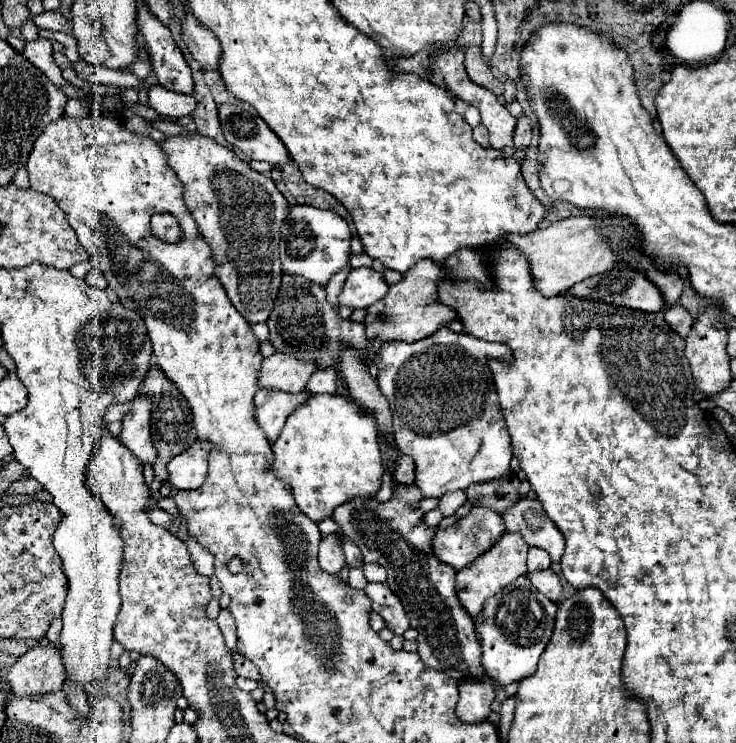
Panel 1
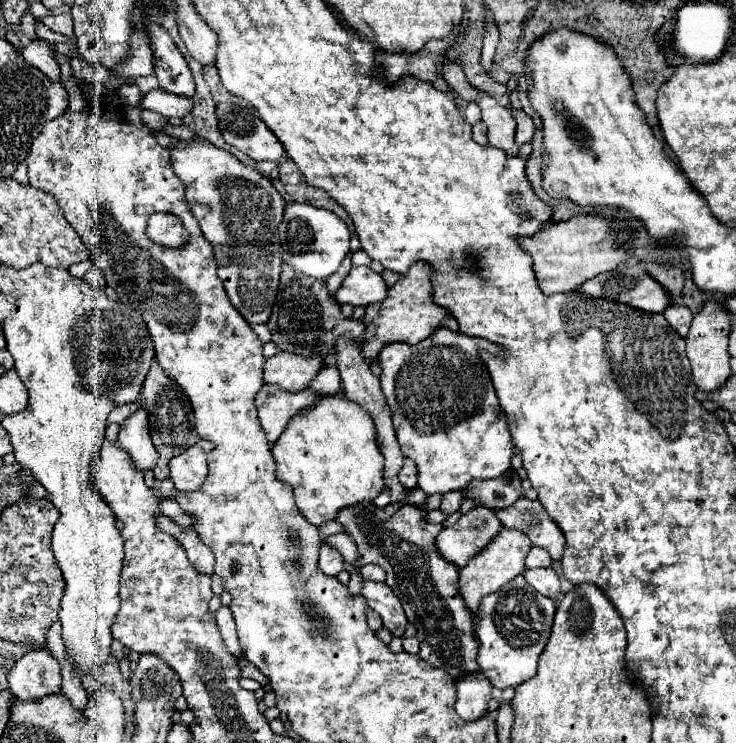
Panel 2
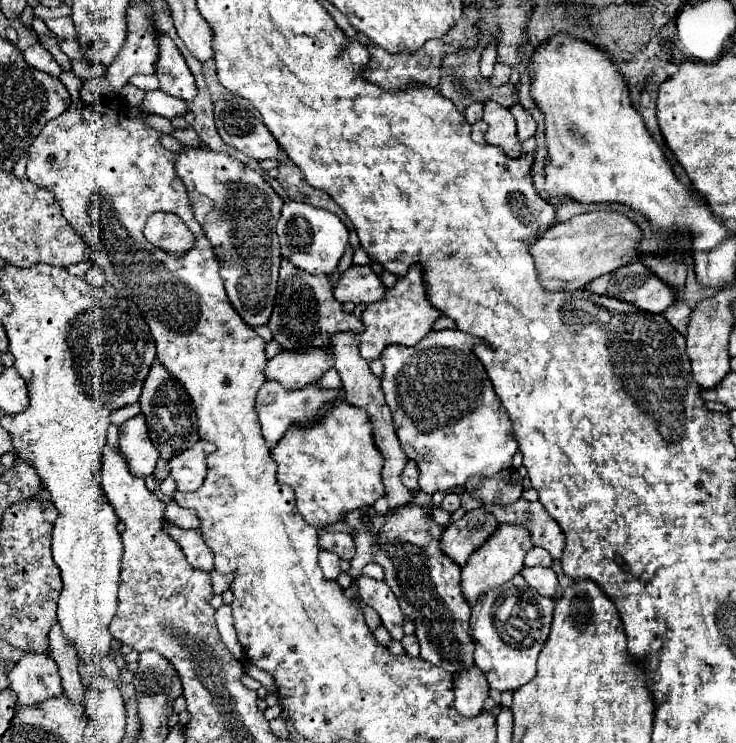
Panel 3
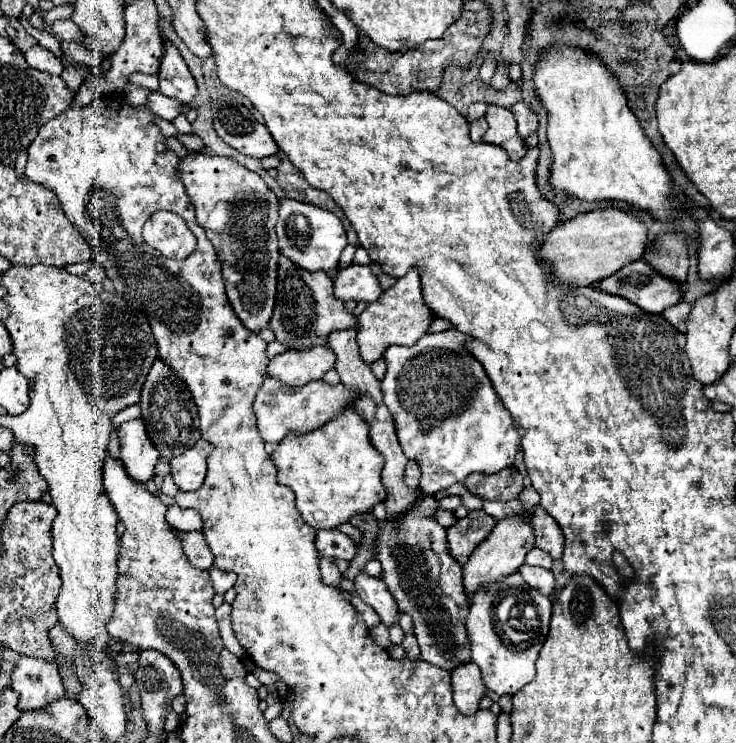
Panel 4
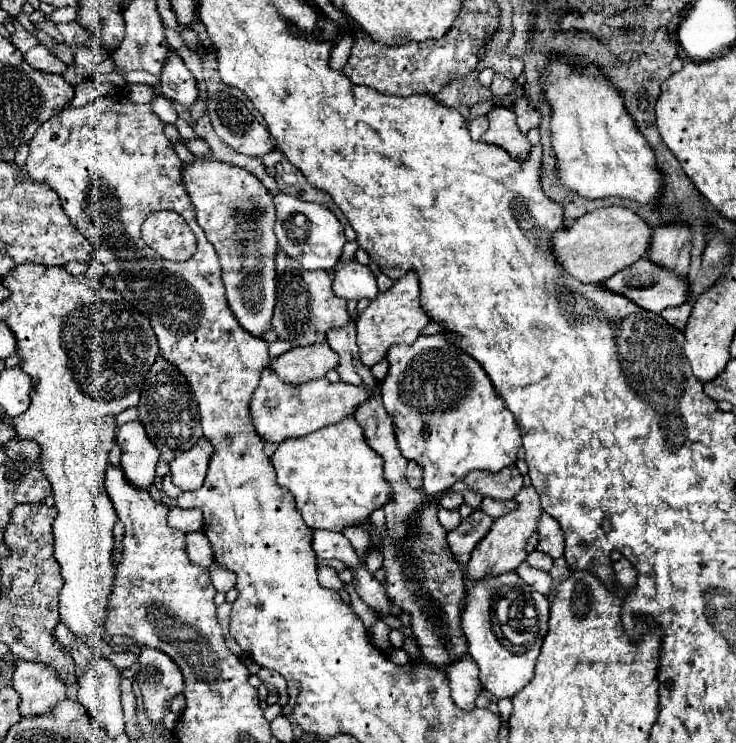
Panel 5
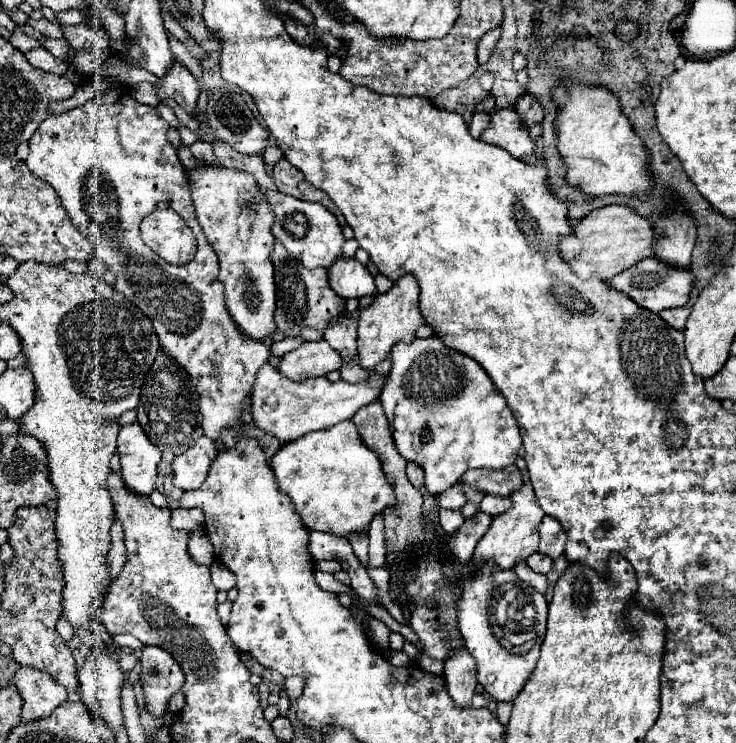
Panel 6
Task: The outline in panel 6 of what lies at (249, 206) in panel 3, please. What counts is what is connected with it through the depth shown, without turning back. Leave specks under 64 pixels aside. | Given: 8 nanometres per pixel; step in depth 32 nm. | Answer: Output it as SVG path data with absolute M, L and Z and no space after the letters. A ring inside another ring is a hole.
M198 162L196 170L188 172L188 178L196 206L196 218L206 240L218 256L218 278L224 286L226 308L246 336L258 342L270 342L276 332L276 286L270 260L274 244L272 208L268 208L264 196L258 194L256 180L246 172L220 166L204 166Z

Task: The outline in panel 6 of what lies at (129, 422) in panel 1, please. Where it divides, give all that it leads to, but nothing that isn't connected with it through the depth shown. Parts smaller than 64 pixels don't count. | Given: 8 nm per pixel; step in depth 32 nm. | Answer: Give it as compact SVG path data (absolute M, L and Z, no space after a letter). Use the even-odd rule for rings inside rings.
M138 422L120 428L118 454L124 486L138 496L150 496L156 490L158 462L162 452L148 440Z

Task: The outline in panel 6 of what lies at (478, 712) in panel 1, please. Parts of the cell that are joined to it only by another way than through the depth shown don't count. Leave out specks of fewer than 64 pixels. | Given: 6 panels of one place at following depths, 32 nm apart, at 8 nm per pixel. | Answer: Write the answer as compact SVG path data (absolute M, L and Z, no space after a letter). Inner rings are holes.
M468 650L450 652L444 660L444 682L452 700L460 706L470 706L476 694L476 662Z

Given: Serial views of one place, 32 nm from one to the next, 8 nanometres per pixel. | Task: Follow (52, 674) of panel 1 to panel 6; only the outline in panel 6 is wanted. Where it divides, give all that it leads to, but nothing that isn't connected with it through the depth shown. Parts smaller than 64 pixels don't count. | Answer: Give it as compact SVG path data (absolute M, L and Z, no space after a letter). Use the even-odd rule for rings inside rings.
M20 666L14 680L22 694L22 722L34 722L48 718L62 702L68 700L68 692L60 688L46 672L36 672L28 666Z

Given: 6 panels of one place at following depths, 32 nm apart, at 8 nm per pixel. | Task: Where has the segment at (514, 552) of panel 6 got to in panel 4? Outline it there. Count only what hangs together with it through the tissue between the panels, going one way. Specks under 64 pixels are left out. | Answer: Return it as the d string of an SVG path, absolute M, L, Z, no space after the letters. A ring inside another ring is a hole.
M530 486L530 488L524 488L520 492L518 500L522 500L522 504L524 504L522 512L514 514L514 516L508 516L504 520L498 520L496 526L492 528L488 540L484 540L484 544L480 544L472 552L468 562L464 564L464 588L466 588L468 596L472 596L472 592L476 592L480 586L484 586L492 580L502 580L504 576L510 576L510 574L518 572L518 568L524 564L526 554L534 548L534 530L532 530L530 518L534 516L534 508L538 506L540 496Z

